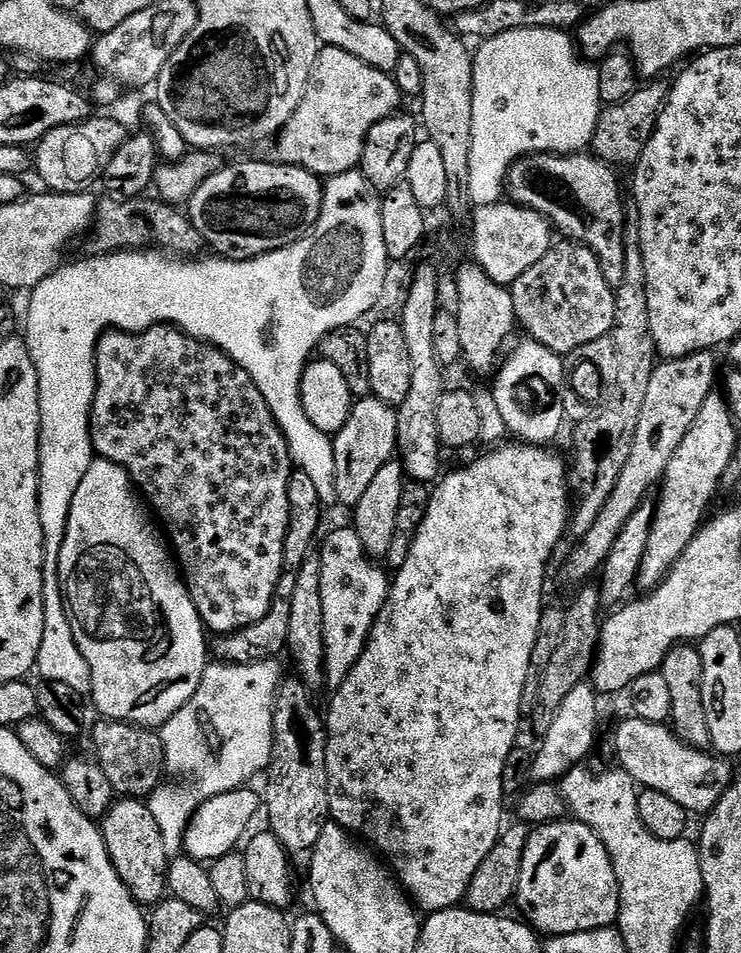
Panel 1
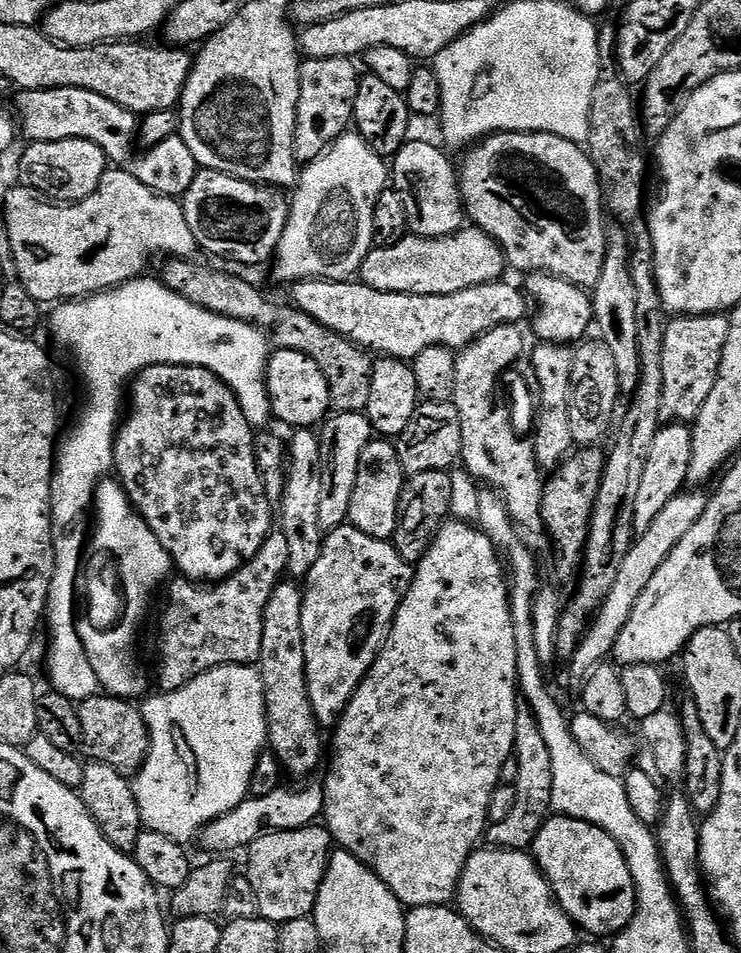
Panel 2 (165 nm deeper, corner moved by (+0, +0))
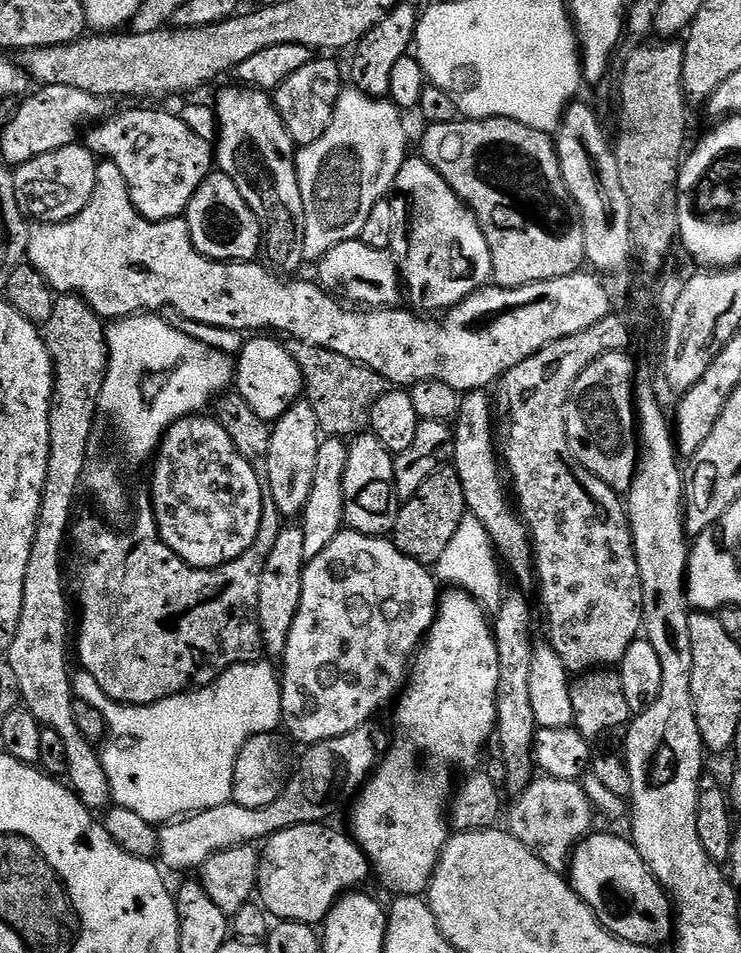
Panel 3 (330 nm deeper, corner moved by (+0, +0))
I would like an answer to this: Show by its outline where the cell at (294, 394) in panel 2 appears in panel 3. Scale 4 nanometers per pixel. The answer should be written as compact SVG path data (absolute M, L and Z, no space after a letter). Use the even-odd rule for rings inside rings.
M256 334L245 343L244 349L234 360L235 391L258 414L258 418L275 422L290 410L290 406L301 399L304 392L304 375L288 353L287 347L276 340L267 340L267 335Z

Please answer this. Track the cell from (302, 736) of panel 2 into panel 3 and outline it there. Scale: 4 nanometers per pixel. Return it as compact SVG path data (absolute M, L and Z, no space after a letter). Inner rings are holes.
M288 522L280 529L280 533L274 538L274 546L266 558L266 566L262 566L262 582L258 582L258 618L260 619L260 643L268 652L276 658L283 657L284 647L290 634L290 626L294 626L294 614L298 614L298 602L302 600L302 578L304 577L303 551L304 529L299 523Z

